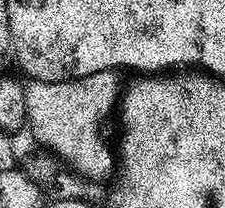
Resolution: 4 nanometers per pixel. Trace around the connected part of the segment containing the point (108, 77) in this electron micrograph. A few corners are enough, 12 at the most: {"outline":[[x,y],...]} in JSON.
{"outline":[[119,73],[27,83],[38,146],[106,182],[118,160],[100,139]]}

